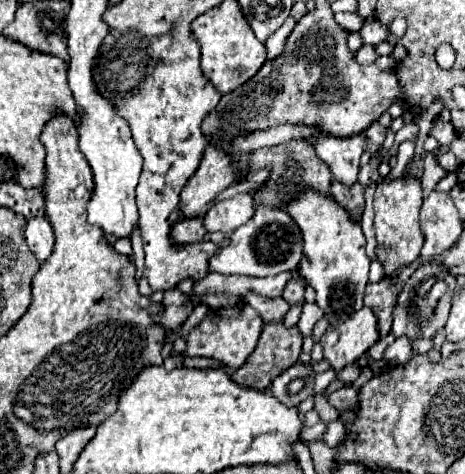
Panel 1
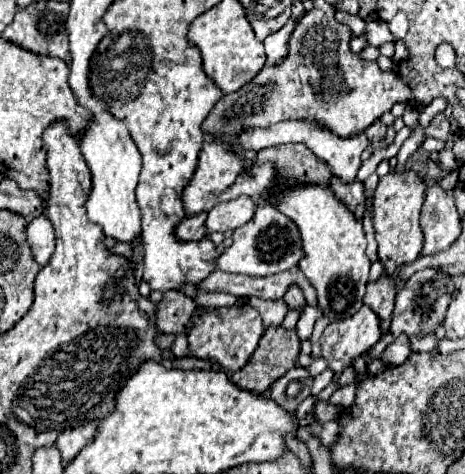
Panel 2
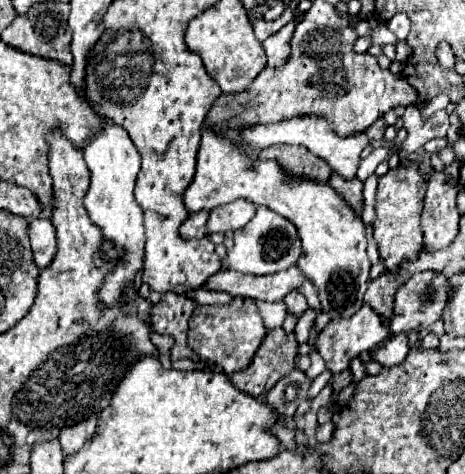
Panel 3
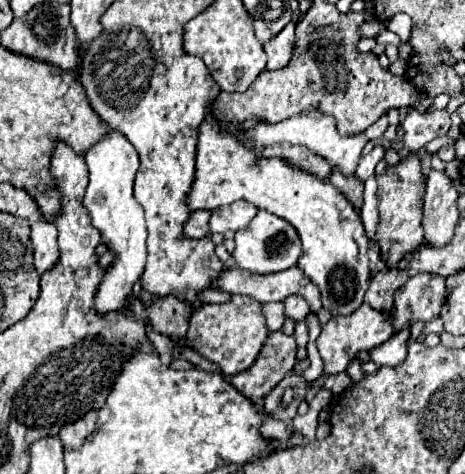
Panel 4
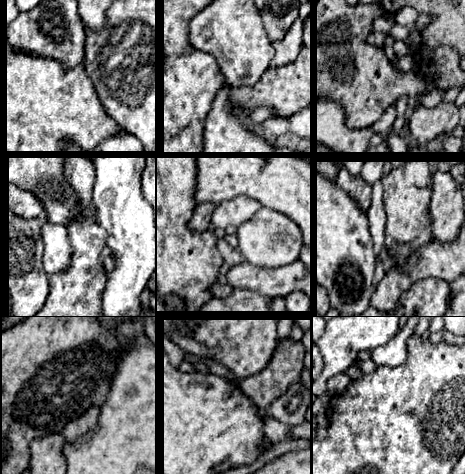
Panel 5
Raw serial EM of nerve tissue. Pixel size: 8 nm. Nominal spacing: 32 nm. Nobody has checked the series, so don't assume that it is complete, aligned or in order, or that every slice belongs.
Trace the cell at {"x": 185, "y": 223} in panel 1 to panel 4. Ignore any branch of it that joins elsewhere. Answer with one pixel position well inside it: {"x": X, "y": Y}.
{"x": 198, "y": 227}

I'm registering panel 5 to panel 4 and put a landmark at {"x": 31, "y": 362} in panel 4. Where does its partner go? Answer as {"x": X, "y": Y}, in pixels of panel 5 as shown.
{"x": 33, "y": 362}

